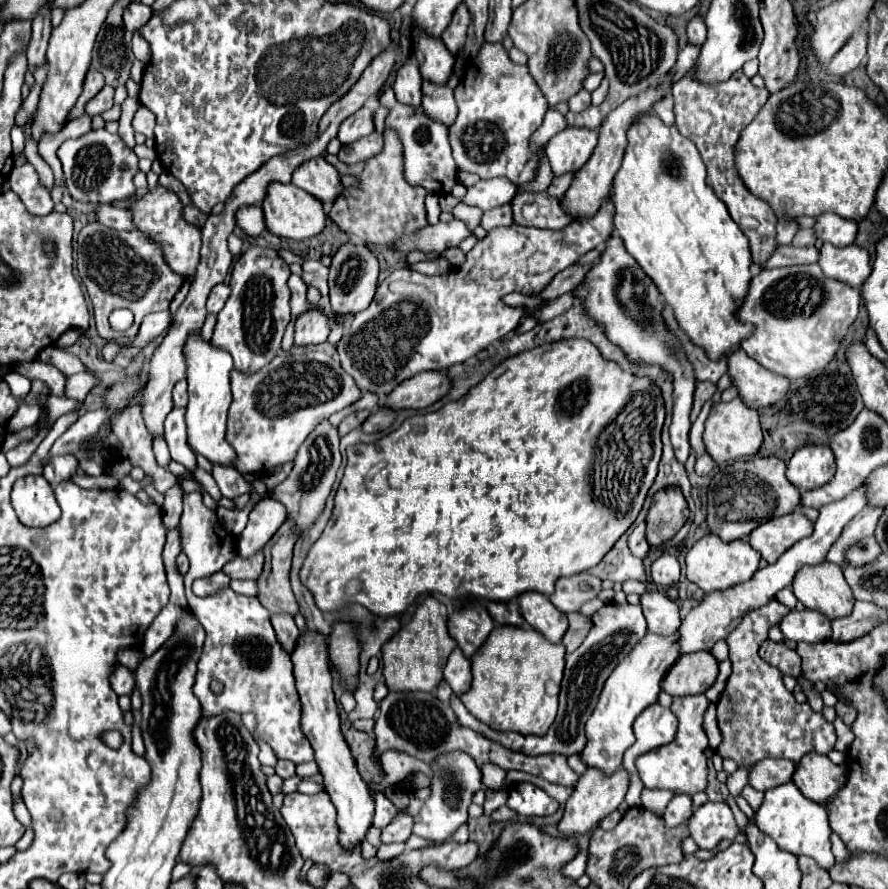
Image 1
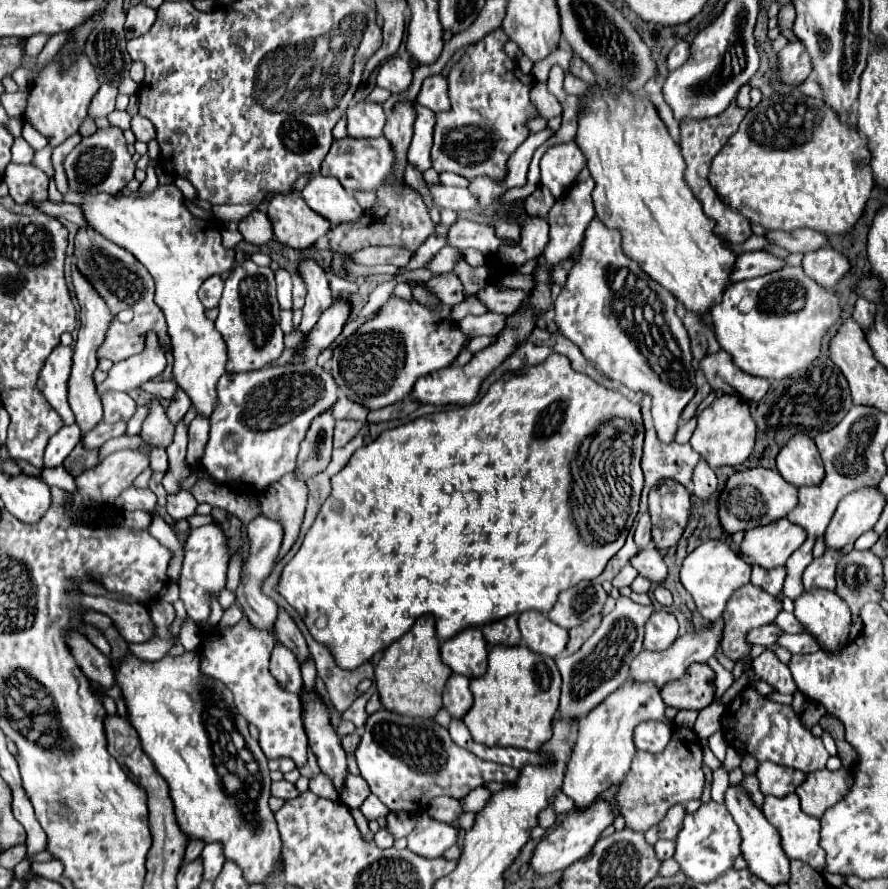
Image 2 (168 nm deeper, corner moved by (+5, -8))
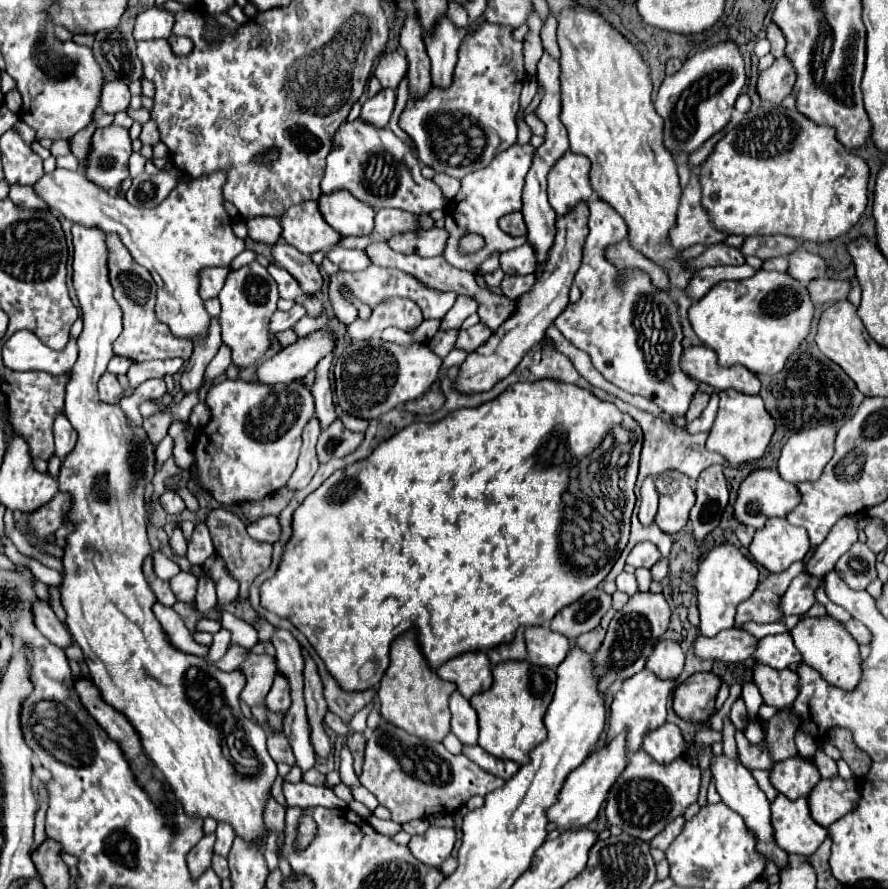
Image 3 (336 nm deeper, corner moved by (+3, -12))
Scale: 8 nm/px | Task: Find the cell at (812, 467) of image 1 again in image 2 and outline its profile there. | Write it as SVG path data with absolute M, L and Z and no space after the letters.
M808 435L792 437L776 457L778 473L794 487L818 485L824 479L824 463Z

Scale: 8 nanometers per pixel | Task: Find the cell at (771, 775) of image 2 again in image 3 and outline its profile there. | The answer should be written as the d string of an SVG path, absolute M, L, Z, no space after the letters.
M800 755L776 763L770 771L770 781L774 781L778 793L786 795L788 799L808 797L820 779L818 767Z

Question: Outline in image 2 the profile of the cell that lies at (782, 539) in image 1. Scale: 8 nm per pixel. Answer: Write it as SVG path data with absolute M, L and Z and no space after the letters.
M778 519L776 523L750 529L744 535L742 551L752 557L760 567L774 569L786 565L788 557L804 543L806 531L788 519Z

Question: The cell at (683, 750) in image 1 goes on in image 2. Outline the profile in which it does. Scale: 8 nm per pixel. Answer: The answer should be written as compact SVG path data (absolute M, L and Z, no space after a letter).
M672 725L672 737L668 747L660 755L636 751L632 767L618 789L620 813L626 819L626 827L634 831L646 831L648 827L660 823L666 811L676 803L688 803L690 799L700 799L704 789L702 771L702 745L694 729Z

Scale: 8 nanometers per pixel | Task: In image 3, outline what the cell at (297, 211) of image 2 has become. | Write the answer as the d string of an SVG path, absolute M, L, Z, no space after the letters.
M318 201L298 203L286 209L286 213L280 217L280 223L286 243L306 255L312 255L316 251L328 251L342 239L342 235L324 221L318 209Z

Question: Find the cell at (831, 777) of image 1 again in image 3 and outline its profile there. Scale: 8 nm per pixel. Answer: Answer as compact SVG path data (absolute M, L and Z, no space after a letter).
M822 779L818 787L814 787L814 791L810 793L808 803L814 821L818 821L822 827L830 827L858 807L860 791L856 781L846 781L846 791L838 793L832 789L830 779Z

